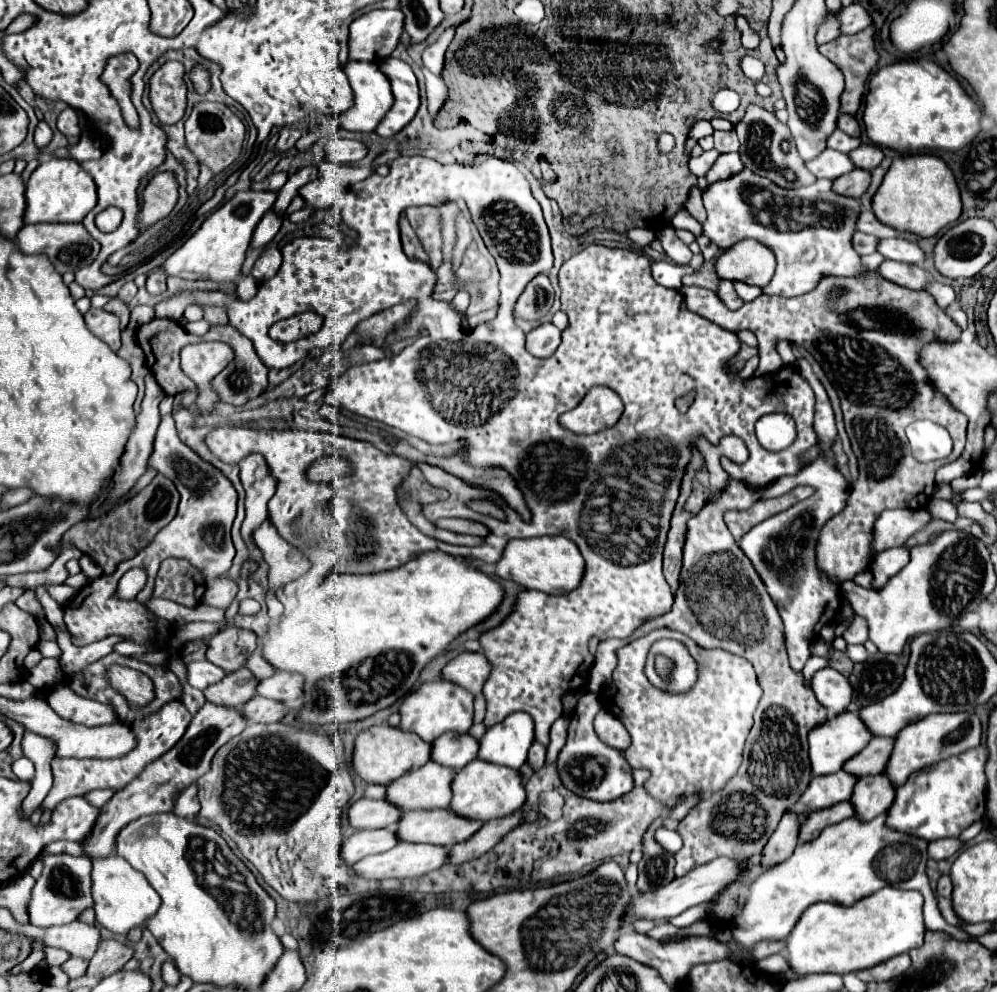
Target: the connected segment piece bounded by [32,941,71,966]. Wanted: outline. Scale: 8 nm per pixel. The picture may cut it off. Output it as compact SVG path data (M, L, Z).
M34 941L32 945L33 951L43 951L46 954L46 960L49 966L61 966L64 962L71 958L71 955L65 950L43 945Z

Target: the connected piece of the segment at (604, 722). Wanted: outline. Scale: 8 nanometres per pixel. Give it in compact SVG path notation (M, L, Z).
M604 709L596 715L596 721L594 721L594 727L600 735L600 739L604 743L608 743L610 747L616 747L616 749L626 749L630 745L630 735L626 731L626 727L610 713L606 713Z

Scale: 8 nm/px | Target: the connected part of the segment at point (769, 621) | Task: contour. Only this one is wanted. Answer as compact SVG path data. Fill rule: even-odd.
M730 481L721 493L720 497L708 501L704 509L686 525L688 531L682 553L680 586L670 613L646 621L644 627L634 631L628 639L602 641L596 651L588 683L592 693L600 693L612 683L612 671L618 665L616 651L660 627L682 631L704 649L724 649L754 665L758 683L762 687L762 697L754 713L754 727L746 739L744 761L738 773L720 791L714 791L708 795L708 799L702 799L680 821L678 833L684 839L684 847L676 853L676 877L682 877L694 867L716 857L744 861L762 851L768 841L766 831L776 831L782 815L810 785L812 767L808 759L808 733L828 721L826 707L822 707L814 693L804 685L802 673L790 671L784 647L784 627L778 609L770 595L766 595L762 581L724 525L723 514L726 510L746 510L755 502L755 489L743 481ZM696 583L700 583L700 611ZM734 793L754 795L756 801L748 803L748 807L746 803L734 803Z

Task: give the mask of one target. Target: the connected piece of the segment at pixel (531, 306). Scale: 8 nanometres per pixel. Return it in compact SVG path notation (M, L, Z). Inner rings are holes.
M538 275L526 285L524 293L518 297L514 315L526 321L536 321L550 311L552 303L554 303L554 289L550 285L550 279L546 275Z

